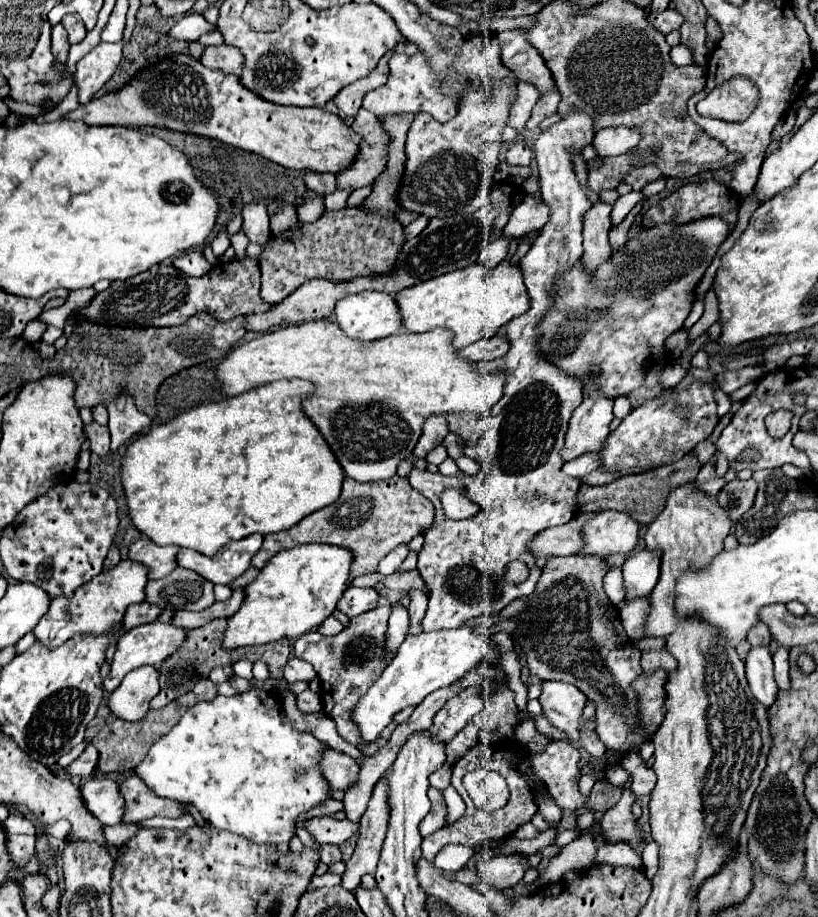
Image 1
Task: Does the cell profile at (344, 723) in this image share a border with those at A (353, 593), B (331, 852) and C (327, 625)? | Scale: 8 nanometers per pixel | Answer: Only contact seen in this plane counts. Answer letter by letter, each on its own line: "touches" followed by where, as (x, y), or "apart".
A: touches (363, 612)
B: apart
C: touches (329, 635)

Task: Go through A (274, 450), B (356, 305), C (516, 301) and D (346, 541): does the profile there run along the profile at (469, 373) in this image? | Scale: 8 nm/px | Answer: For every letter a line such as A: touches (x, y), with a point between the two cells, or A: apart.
A: touches (300, 410)
B: touches (363, 340)
C: touches (432, 329)
D: touches (369, 481)

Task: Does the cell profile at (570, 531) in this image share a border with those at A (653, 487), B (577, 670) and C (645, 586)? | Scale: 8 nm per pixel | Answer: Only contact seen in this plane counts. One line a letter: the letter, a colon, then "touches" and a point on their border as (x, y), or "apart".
A: touches (585, 512)
B: touches (565, 556)
C: apart

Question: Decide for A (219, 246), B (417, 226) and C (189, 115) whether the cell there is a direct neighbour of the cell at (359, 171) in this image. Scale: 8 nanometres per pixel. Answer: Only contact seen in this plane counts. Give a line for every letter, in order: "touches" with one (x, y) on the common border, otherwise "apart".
A: apart
B: apart
C: touches (359, 150)

